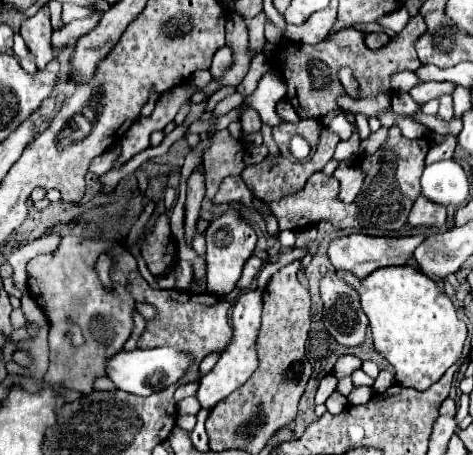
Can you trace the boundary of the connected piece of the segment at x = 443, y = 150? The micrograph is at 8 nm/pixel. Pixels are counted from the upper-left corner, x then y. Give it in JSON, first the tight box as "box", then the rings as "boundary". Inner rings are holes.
{"box":[426,136,456,164],"boundary":[[[446,136],[446,140],[438,146],[432,146],[428,156],[426,156],[426,164],[432,164],[432,162],[438,162],[438,160],[446,160],[446,158],[452,158],[454,154],[454,148],[456,148],[456,138],[454,136]]]}

